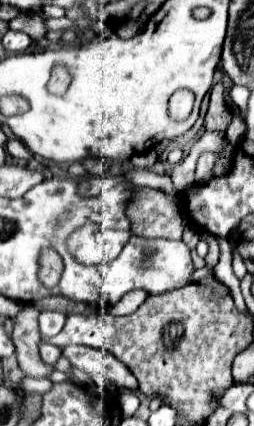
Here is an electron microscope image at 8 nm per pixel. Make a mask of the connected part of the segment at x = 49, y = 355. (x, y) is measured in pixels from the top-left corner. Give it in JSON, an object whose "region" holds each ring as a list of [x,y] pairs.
{"region":[[[40,342],[40,358],[42,362],[46,364],[56,364],[56,360],[60,358],[60,348],[54,346],[54,344],[46,344],[46,342]]]}

